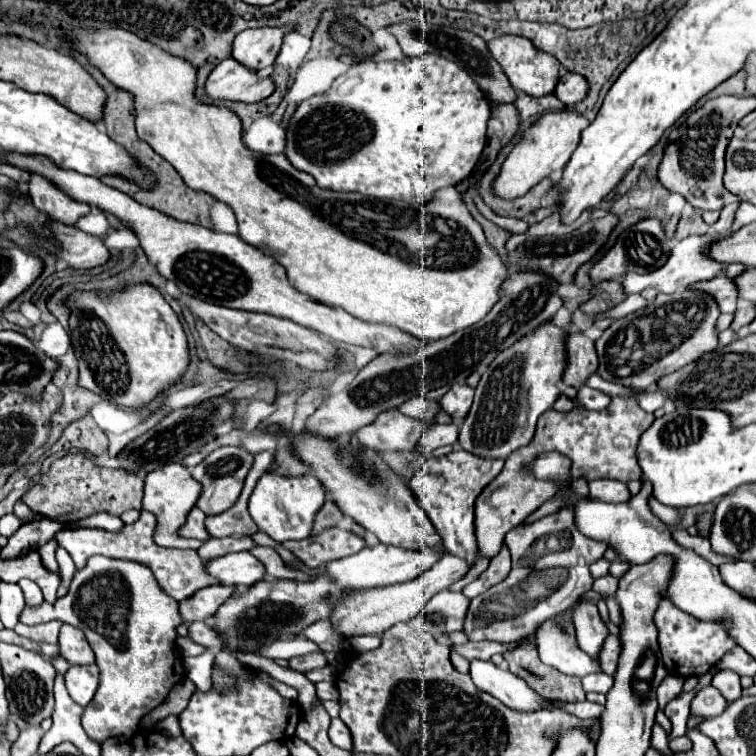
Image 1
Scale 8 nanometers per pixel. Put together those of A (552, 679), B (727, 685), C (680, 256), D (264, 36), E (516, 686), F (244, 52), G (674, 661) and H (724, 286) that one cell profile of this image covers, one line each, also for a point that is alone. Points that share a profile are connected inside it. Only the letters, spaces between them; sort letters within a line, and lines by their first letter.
A
B
C
D F
E
G
H

